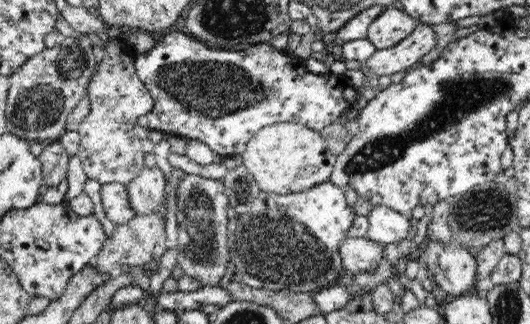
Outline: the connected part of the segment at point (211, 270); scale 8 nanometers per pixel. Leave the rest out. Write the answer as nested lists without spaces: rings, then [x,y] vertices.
[[[184,172],[183,177],[179,178],[176,183],[175,200],[177,205],[177,214],[176,214],[177,227],[178,227],[178,233],[180,234],[178,236],[178,240],[176,243],[180,247],[179,254],[178,254],[178,264],[182,267],[185,275],[191,276],[191,278],[195,278],[195,280],[199,280],[199,282],[202,282],[204,284],[204,286],[219,285],[219,280],[221,280],[221,276],[225,274],[225,268],[227,268],[227,262],[229,262],[229,258],[231,258],[231,256],[229,256],[229,248],[227,247],[228,200],[224,189],[224,184],[219,179],[213,179],[213,178],[203,177],[201,175],[197,175],[193,173]]]

